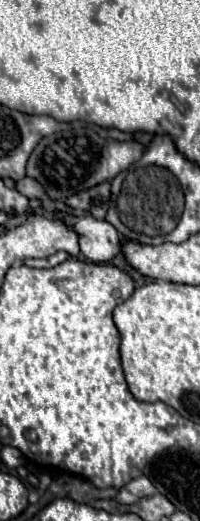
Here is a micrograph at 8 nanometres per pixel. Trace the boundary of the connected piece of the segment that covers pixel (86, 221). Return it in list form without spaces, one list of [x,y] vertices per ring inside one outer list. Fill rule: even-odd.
[[[82,213],[78,217],[68,217],[68,215],[56,215],[56,217],[64,219],[64,223],[80,235],[80,251],[88,261],[92,261],[92,263],[108,263],[118,253],[122,253],[122,245],[124,245],[122,235],[108,221],[98,221],[90,213]]]

